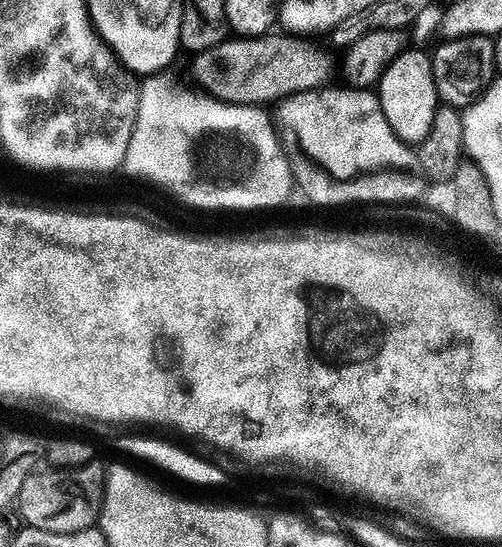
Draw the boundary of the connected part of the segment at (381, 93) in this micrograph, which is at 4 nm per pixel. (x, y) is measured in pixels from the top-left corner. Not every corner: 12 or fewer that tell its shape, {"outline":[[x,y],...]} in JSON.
{"outline":[[404,49],[381,72],[382,112],[423,142],[438,105],[431,57]]}

